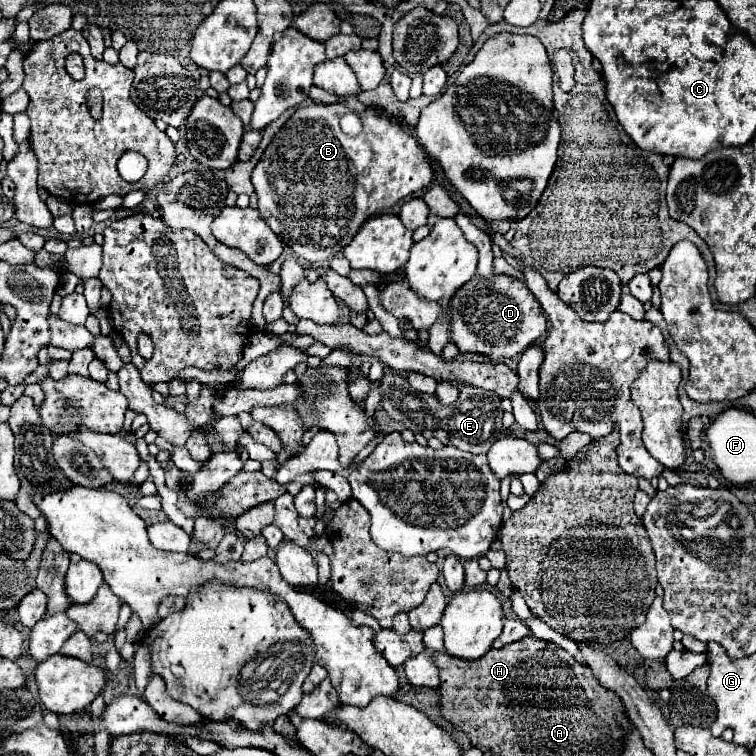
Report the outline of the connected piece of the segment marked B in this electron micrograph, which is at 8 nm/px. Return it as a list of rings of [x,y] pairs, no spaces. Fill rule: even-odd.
[[[315,103],[309,107],[299,107],[273,137],[261,161],[251,173],[251,183],[255,185],[255,193],[259,197],[261,217],[267,221],[271,231],[293,251],[295,257],[307,259],[311,263],[327,261],[329,257],[341,253],[369,217],[393,207],[415,191],[427,189],[433,179],[429,157],[409,131],[401,129],[397,123],[391,123],[385,115],[379,115],[373,109],[365,109],[359,113],[363,131],[355,137],[349,137],[339,127],[339,119],[345,113],[347,107],[343,103]]]

